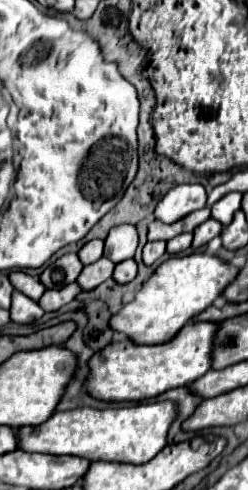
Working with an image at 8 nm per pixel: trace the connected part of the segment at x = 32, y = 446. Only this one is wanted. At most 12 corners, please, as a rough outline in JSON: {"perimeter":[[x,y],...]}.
{"perimeter":[[175,403],[59,411],[19,449],[141,465]]}

